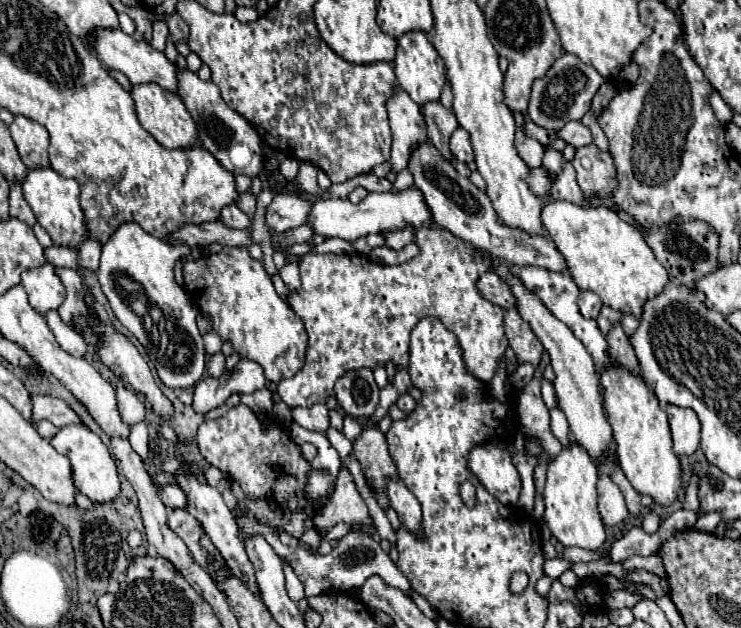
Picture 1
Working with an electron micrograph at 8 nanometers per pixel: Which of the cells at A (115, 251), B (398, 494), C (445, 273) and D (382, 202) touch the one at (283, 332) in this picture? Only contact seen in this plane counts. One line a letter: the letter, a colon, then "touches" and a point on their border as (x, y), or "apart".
A: touches (191, 298)
B: apart
C: touches (307, 340)
D: apart

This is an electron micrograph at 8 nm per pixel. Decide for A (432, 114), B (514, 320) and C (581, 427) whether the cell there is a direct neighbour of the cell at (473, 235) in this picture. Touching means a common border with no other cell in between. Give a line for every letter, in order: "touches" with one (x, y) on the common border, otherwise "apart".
A: touches (440, 153)
B: apart
C: touches (499, 260)

